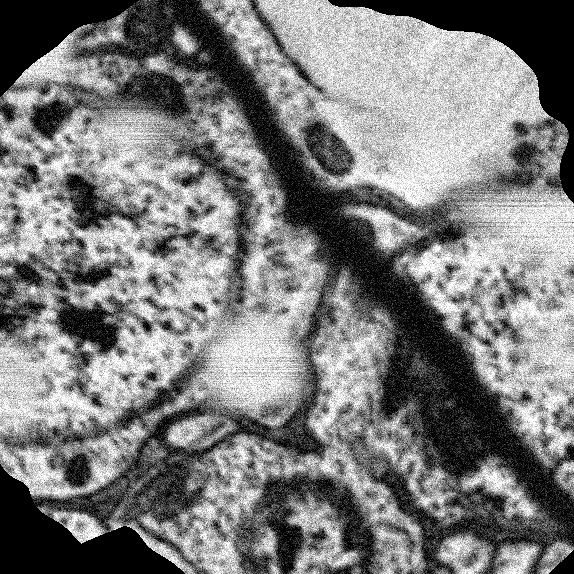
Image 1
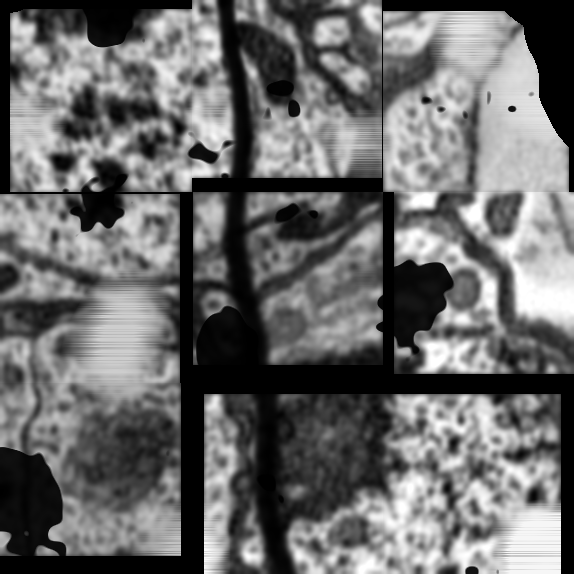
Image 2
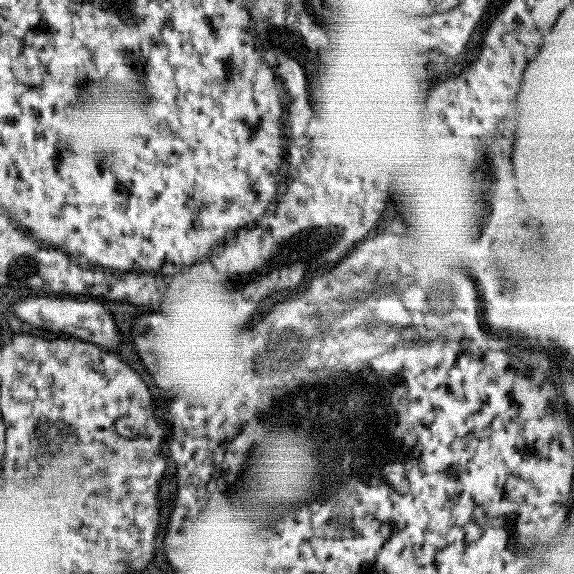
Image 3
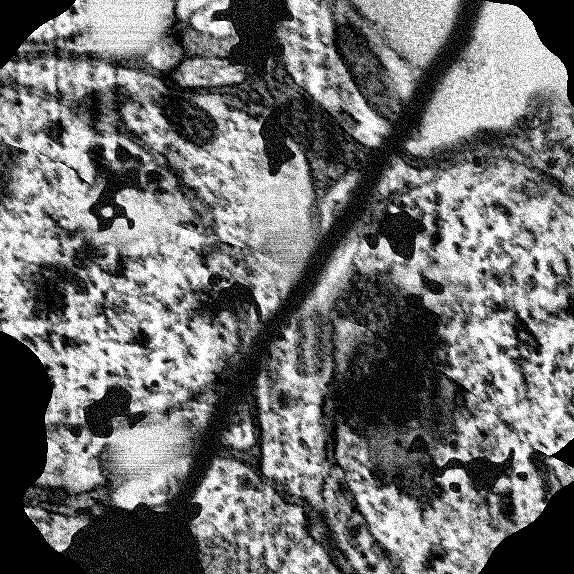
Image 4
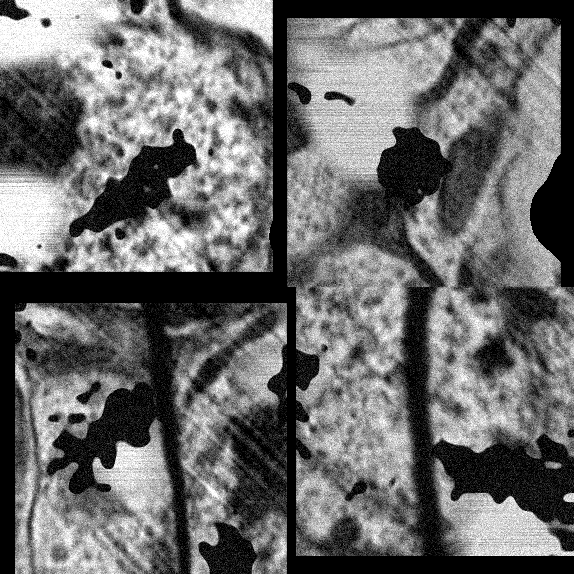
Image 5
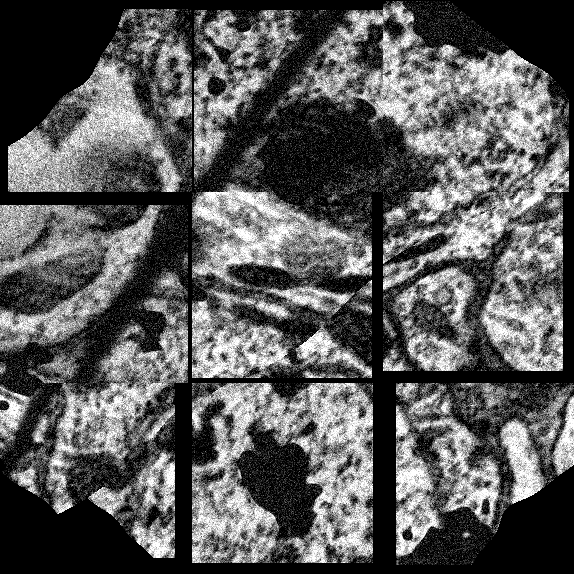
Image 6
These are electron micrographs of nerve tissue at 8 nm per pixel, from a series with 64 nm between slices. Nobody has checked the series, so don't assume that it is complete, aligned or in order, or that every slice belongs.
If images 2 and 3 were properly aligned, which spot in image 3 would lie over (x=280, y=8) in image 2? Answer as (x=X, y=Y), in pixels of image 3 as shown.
(x=320, y=14)

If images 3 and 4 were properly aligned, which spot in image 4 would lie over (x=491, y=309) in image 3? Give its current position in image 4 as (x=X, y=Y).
(x=411, y=148)

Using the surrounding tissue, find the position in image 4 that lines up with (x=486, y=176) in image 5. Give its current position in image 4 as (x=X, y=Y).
(x=379, y=43)

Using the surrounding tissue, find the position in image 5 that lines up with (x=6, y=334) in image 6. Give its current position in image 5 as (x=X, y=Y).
(x=460, y=104)

